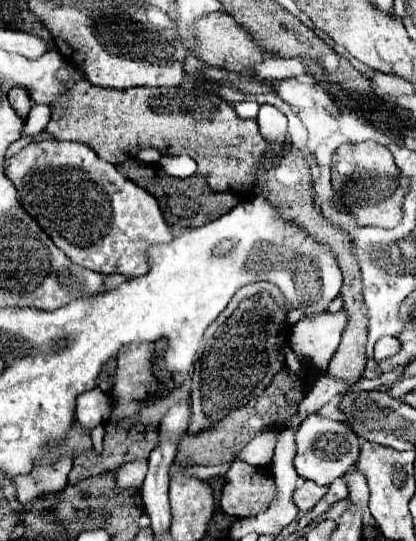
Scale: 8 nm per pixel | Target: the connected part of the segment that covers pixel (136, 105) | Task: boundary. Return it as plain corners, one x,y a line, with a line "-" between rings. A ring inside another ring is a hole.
85,79
67,89
65,97
51,107
51,121
45,131
53,139
79,141
91,147
101,159
117,165
131,157
137,157
141,149
155,147
161,155
189,155
197,163
197,173
213,187
215,193
233,193
241,201
249,201
257,195
267,197
273,203
281,219
305,229
317,243
325,245
339,263
343,273
343,309
347,311
347,325
341,335
341,345
329,363
329,373
349,383
357,383
365,369
365,341
367,341
367,315
361,295
359,265
353,255
349,237
331,227
315,209
311,195
309,167
301,153
281,143
263,141
257,121
239,119
235,109
213,93
199,87
135,87
135,89
107,89
95,87
-
275,159
275,167
273,167

